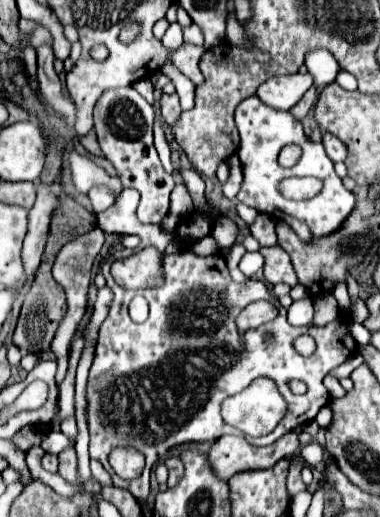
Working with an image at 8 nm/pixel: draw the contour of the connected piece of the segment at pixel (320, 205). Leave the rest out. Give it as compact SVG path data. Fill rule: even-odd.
M246 99L236 109L236 125L240 131L238 157L244 169L244 181L236 199L248 207L258 209L262 215L270 215L276 221L286 221L300 239L314 241L332 231L338 231L344 219L354 209L354 195L342 185L340 177L334 171L334 163L328 159L320 143L312 143L302 129L302 123L296 121L288 111L276 111L264 105L260 99ZM296 143L302 147L302 157L292 169L278 165L278 153L284 145ZM288 175L312 175L322 179L322 191L306 201L288 201L278 193L278 183Z

